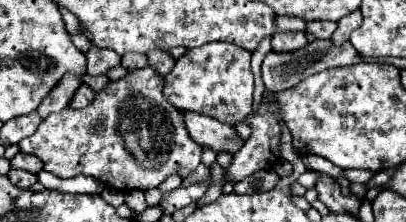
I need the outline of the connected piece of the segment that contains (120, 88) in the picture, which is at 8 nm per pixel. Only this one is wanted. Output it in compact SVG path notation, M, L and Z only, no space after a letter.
M150 66L134 70L118 82L108 82L108 86L96 94L94 102L88 108L66 108L58 114L50 114L46 120L42 120L32 136L20 142L20 150L38 156L44 162L44 170L50 174L56 174L60 178L88 174L122 192L158 188L158 184L162 184L172 174L186 178L200 164L202 154L202 146L188 136L180 110L162 98L162 78Z

